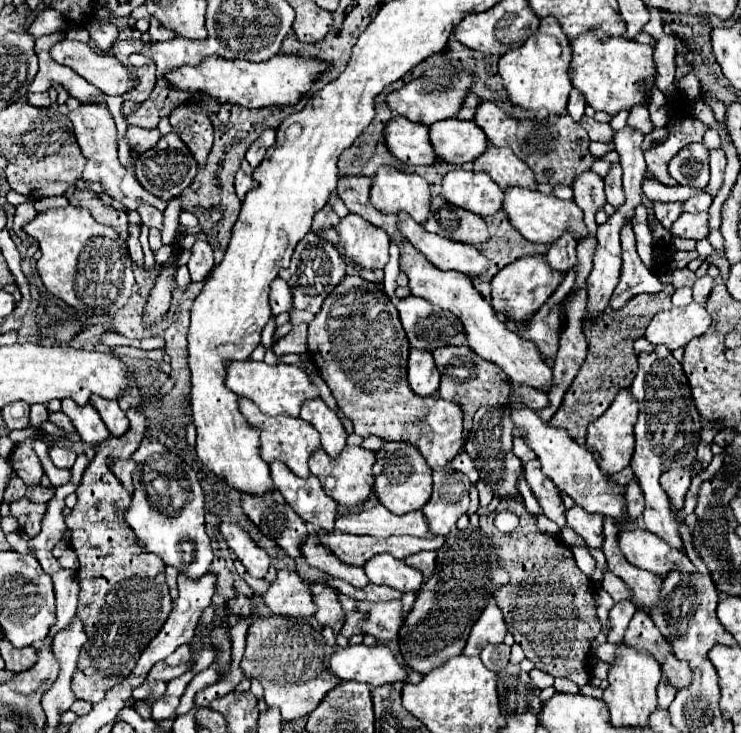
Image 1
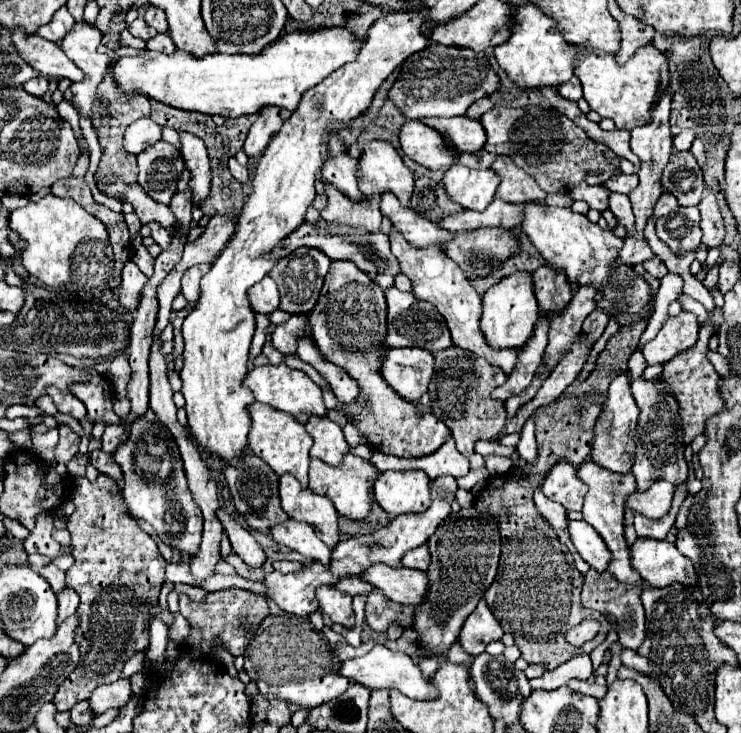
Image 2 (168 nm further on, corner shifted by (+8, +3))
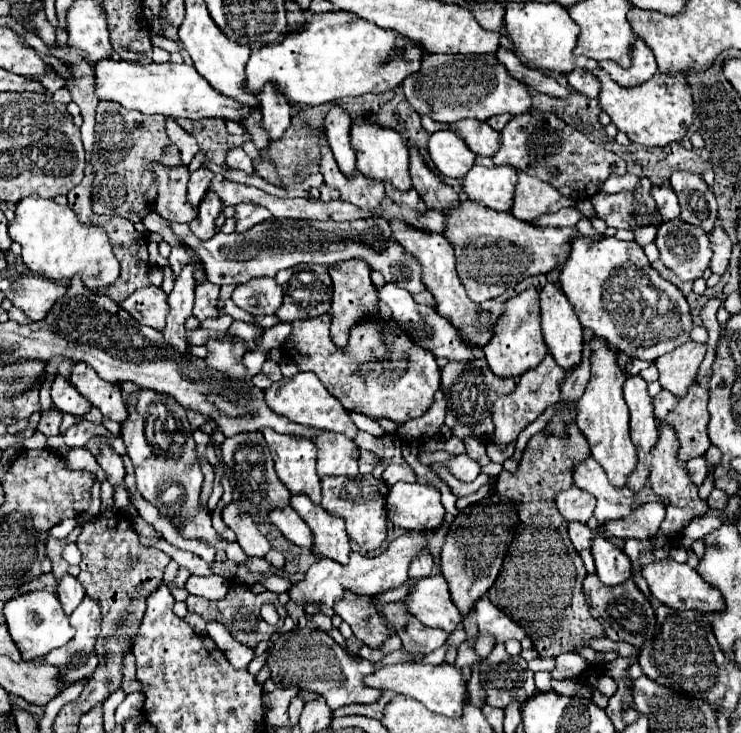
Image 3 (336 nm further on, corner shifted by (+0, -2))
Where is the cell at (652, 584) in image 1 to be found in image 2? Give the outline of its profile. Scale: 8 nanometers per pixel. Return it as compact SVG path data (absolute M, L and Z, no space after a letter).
M592 460L584 462L578 468L578 478L584 480L584 484L590 488L586 498L584 498L584 520L602 536L602 540L606 542L608 550L612 552L612 562L608 566L608 570L618 578L618 582L626 582L626 584L640 584L642 578L640 574L630 566L630 550L628 544L624 540L624 502L630 494L636 492L636 480L630 474L614 474L598 464L594 464Z

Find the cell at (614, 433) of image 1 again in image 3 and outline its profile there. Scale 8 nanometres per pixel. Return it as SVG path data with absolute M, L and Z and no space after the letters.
M640 375L628 377L624 383L624 401L630 409L630 437L638 449L638 465L628 475L626 485L630 489L640 489L648 483L650 449L658 439L658 421L652 409L652 397L646 391L646 381Z

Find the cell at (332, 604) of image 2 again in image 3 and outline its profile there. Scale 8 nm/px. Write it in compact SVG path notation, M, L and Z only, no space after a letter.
M346 591L342 601L334 605L334 613L340 615L352 627L354 635L372 649L380 647L390 635L386 621L382 621L382 615L376 617L374 603L370 597Z

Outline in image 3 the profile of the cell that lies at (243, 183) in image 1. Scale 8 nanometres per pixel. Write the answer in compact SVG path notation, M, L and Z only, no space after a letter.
M242 147L228 151L228 155L226 155L226 165L228 165L230 169L238 169L238 171L244 171L244 173L248 173L248 175L254 173L252 159L246 155L246 151L244 151Z

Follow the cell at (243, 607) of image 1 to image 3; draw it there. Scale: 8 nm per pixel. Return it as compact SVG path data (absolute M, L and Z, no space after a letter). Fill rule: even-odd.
M234 589L234 591L230 591L230 593L228 593L224 599L220 599L220 601L210 601L210 599L204 599L204 597L188 595L186 605L188 605L188 611L202 615L206 621L216 621L216 623L224 625L230 633L234 633L234 637L244 637L244 631L246 631L248 637L252 635L252 643L250 643L250 641L246 643L246 645L252 647L252 649L254 649L260 641L268 641L268 639L284 625L284 617L286 617L286 609L278 603L278 595L272 593L272 591L252 593L252 591L248 591L248 589L246 589L246 591L244 591L244 589ZM266 603L272 603L272 605L276 607L278 615L280 615L280 621L276 623L276 627L268 625L268 623L262 619L262 615L260 615L262 605L266 605Z

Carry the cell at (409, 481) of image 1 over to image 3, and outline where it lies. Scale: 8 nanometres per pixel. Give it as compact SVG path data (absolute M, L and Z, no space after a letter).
M398 483L390 487L386 497L388 517L402 529L426 529L432 531L444 521L444 505L440 503L440 491L422 483Z

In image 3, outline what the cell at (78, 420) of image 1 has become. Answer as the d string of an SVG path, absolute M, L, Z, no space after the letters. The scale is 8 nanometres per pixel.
M56 375L52 383L52 401L56 409L70 415L86 415L92 409L92 405L86 399L82 399L82 395L62 375Z

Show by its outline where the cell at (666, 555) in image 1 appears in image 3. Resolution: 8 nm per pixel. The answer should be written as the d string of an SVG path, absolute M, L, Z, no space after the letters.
M672 557L660 559L660 561L652 561L652 563L644 565L642 567L642 575L648 581L652 597L658 599L664 605L670 605L674 609L698 609L702 613L722 611L724 609L722 595L718 593L718 589L714 589L708 581L704 581L690 565L678 563Z

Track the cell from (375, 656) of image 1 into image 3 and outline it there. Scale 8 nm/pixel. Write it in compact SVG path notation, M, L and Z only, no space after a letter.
M396 663L396 665L384 665L376 669L374 673L364 677L364 685L376 687L380 691L390 689L400 695L418 699L424 703L430 711L446 715L446 717L460 717L462 715L462 705L464 705L464 695L466 695L466 681L462 679L462 673L454 665L424 665L424 663Z

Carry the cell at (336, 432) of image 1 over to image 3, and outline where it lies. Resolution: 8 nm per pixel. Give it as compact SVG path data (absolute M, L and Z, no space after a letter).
M322 431L316 437L318 445L318 475L358 475L358 461L354 453L358 451L356 443L340 433Z

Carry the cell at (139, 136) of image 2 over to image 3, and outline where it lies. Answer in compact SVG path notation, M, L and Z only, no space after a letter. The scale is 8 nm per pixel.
M172 119L166 121L166 135L168 139L180 149L180 155L182 155L182 161L184 165L190 165L190 161L194 159L194 155L198 153L198 143L194 141L194 137L190 137L180 125L176 125Z

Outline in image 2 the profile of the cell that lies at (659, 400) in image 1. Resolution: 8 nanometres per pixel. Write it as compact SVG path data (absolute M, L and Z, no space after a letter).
M644 378L632 380L632 394L636 404L640 406L640 418L636 430L638 446L632 466L638 490L646 490L654 480L668 480L672 484L686 482L688 466L684 462L684 442L682 442L682 426L676 398L668 392L668 388L660 382L660 378L654 378L650 382L646 382Z

